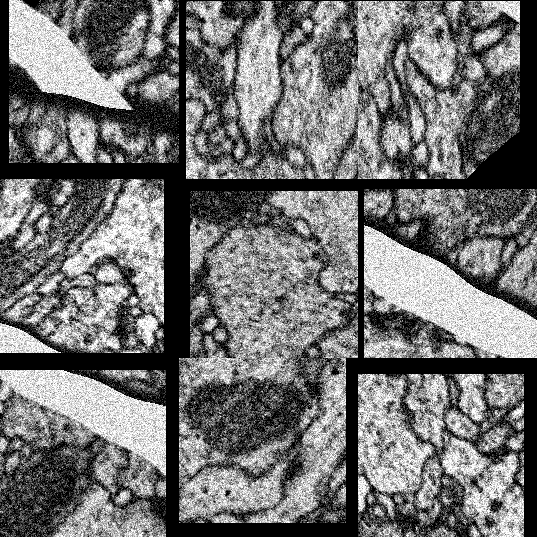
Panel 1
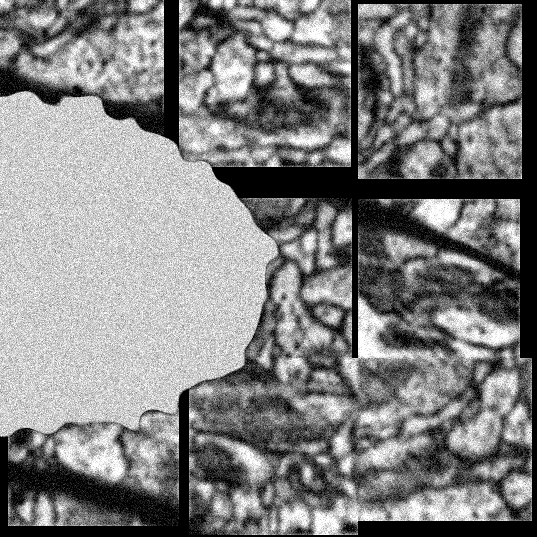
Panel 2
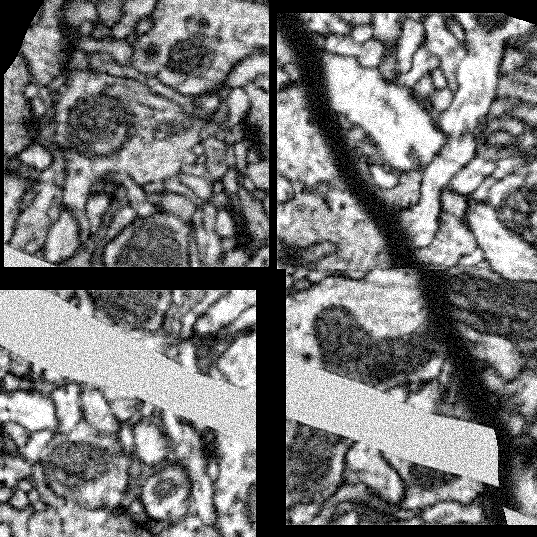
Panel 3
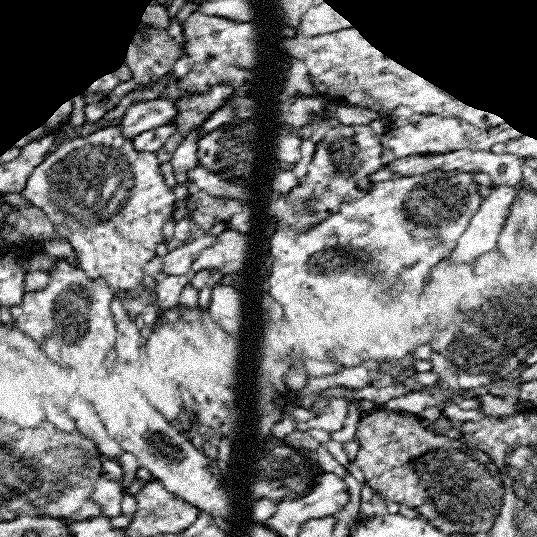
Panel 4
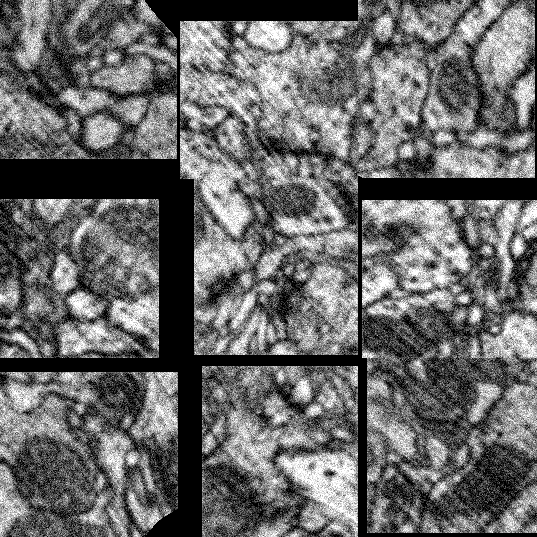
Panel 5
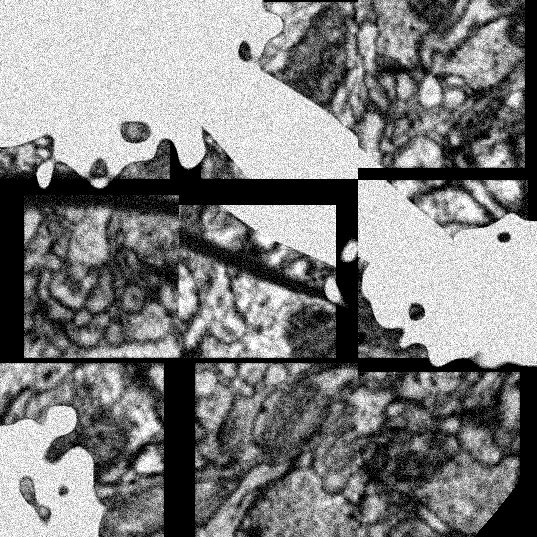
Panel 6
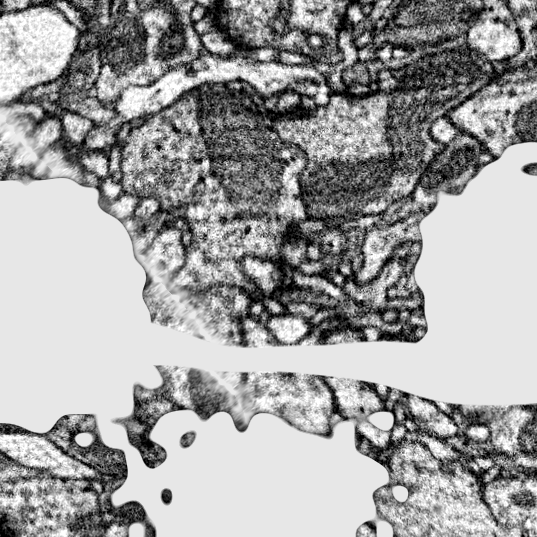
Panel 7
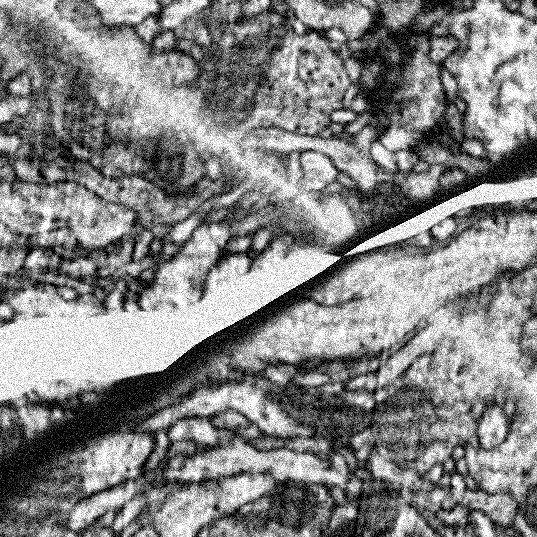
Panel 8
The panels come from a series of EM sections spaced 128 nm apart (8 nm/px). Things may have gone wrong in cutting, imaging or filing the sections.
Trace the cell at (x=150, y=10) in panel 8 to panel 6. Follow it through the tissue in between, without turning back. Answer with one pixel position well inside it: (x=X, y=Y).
(x=88, y=248)

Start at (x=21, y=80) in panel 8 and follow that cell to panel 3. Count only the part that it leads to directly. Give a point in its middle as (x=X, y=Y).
(x=456, y=204)

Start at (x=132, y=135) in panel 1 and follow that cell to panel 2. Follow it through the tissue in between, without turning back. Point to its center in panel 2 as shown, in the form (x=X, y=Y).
(x=233, y=65)

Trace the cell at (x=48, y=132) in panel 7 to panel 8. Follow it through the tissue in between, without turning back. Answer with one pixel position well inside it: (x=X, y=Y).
(x=440, y=48)

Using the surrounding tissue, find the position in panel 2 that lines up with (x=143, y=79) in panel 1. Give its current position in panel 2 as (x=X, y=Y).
(x=269, y=55)

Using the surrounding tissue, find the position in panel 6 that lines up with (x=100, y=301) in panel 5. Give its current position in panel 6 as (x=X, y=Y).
(x=148, y=459)

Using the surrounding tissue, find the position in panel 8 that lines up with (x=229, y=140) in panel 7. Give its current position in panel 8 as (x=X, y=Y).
(x=245, y=87)

